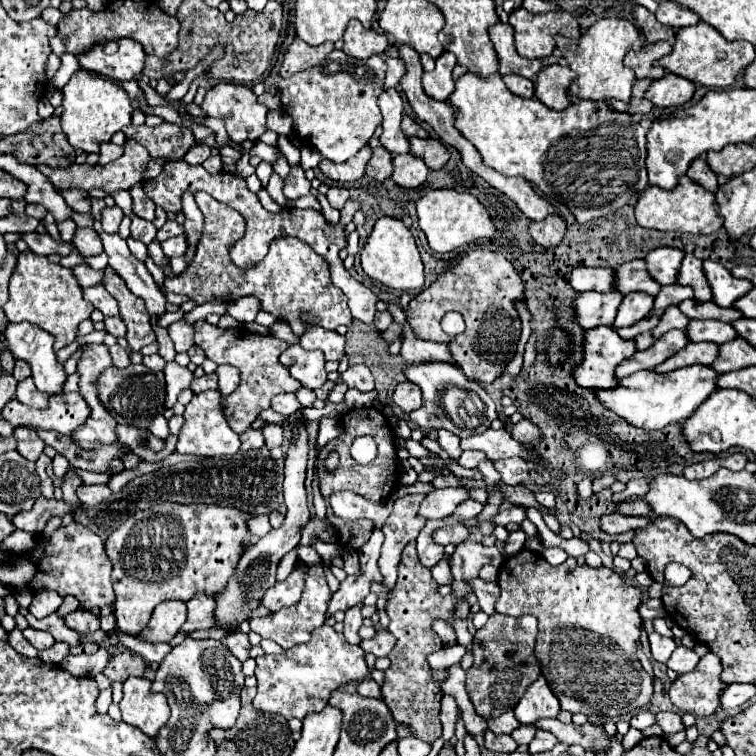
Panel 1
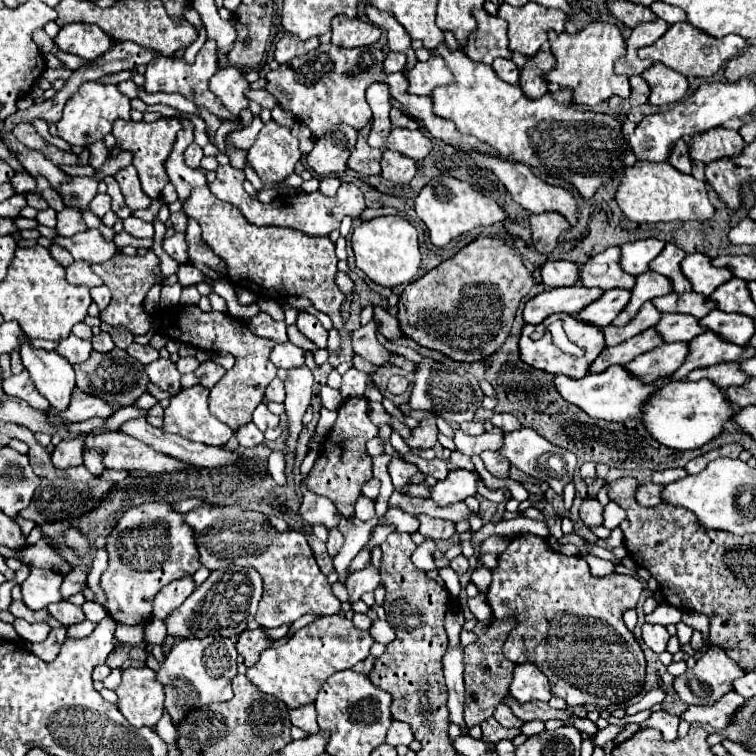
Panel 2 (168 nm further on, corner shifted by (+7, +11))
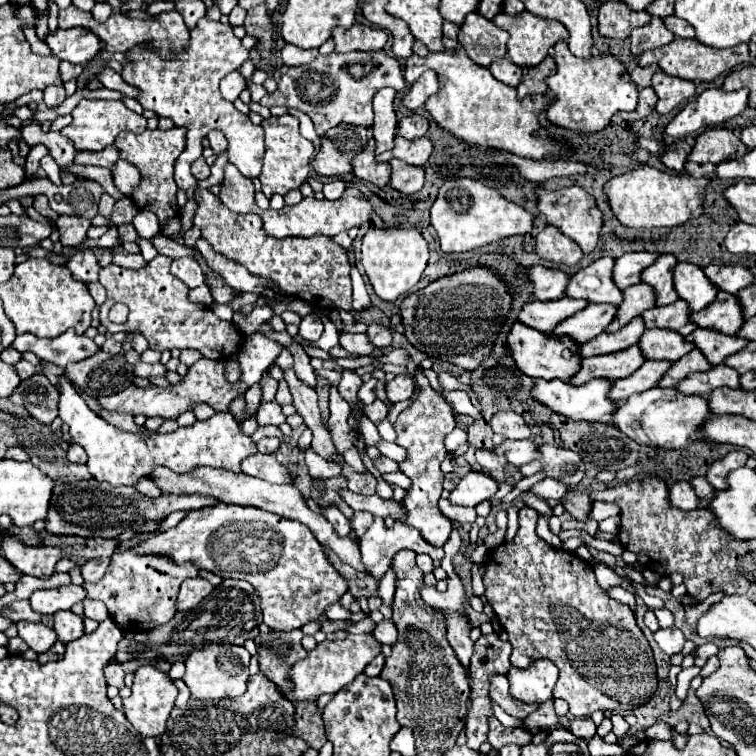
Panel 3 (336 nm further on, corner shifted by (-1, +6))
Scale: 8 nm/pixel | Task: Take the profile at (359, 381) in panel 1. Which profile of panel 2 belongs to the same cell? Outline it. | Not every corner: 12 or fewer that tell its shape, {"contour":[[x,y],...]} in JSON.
{"contour":[[350,368],[342,376],[344,400],[364,396],[368,374]]}

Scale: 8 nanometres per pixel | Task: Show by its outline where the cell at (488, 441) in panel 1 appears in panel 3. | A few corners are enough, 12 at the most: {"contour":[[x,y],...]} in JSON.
{"contour":[[540,445],[538,459],[520,467],[544,471],[568,489],[582,481],[584,461],[564,447]]}

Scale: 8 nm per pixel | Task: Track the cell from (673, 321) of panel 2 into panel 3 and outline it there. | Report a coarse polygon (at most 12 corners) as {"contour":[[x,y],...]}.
{"contour":[[646,329],[648,359],[678,361],[696,345],[670,329]]}

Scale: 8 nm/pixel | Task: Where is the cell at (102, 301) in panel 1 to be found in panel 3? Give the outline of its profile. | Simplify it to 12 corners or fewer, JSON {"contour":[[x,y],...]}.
{"contour":[[76,253],[66,263],[84,285],[98,281],[98,259]]}

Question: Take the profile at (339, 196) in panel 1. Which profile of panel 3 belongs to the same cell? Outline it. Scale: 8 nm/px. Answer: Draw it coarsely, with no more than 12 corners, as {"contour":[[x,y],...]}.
{"contour":[[342,179],[326,183],[326,199],[340,199],[346,183]]}

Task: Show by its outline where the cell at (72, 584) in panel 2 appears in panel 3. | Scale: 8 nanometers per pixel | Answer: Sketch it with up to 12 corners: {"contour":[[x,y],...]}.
{"contour":[[90,559],[82,565],[84,581],[100,581],[108,559]]}

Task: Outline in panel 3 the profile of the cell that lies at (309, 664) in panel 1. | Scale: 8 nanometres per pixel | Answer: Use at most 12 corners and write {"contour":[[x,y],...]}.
{"contour":[[374,635],[322,641],[292,669],[296,701],[336,693],[382,653]]}

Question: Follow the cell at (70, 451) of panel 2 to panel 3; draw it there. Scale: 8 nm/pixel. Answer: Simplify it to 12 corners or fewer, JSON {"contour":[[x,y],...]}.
{"contour":[[78,443],[68,449],[70,463],[86,463],[86,451]]}

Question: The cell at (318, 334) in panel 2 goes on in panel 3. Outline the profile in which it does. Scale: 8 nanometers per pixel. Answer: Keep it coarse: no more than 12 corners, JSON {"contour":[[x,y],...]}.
{"contour":[[316,313],[302,317],[300,335],[318,341],[324,327]]}

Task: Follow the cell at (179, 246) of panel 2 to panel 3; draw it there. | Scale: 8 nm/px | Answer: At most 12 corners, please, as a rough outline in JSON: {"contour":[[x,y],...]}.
{"contour":[[194,257],[172,261],[170,273],[190,289],[204,283],[202,269]]}

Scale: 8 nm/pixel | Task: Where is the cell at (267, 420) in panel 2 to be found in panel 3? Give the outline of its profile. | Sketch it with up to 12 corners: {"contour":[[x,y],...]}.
{"contour":[[276,401],[262,403],[258,425],[282,425],[286,415]]}

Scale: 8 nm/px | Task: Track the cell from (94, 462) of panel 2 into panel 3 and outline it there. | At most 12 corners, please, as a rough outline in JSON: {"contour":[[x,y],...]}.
{"contour":[[58,377],[58,417],[88,471],[136,485],[154,465],[240,471],[256,453],[230,413],[166,435],[118,431]]}

